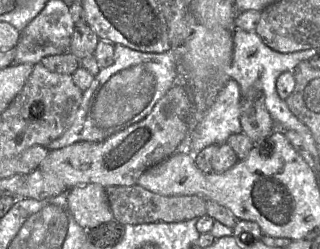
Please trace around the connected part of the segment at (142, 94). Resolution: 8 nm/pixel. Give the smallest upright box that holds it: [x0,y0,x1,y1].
[46,44,179,149]

